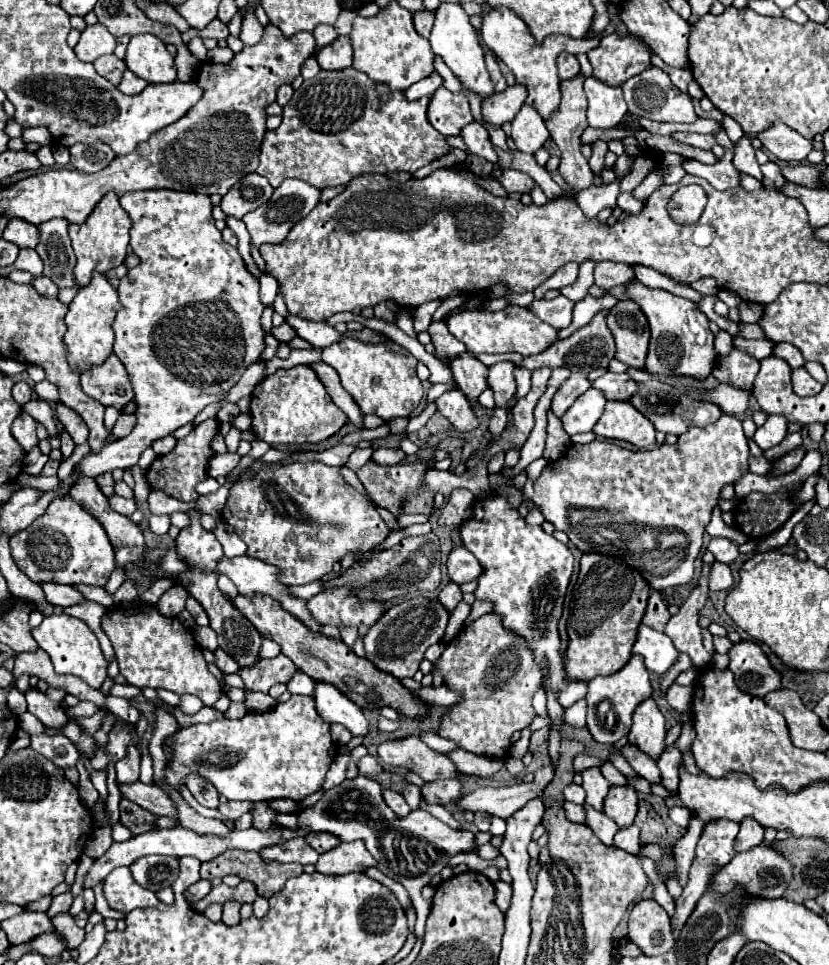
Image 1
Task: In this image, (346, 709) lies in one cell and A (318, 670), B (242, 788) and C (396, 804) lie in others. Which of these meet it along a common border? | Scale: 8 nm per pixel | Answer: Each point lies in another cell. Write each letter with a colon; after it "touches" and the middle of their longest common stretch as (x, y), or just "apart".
A: touches (342, 692)
B: touches (318, 712)
C: apart

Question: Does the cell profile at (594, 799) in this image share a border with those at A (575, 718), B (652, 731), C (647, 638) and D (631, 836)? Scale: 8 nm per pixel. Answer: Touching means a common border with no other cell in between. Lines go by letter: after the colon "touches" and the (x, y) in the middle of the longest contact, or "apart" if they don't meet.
A: apart
B: apart
C: apart
D: apart

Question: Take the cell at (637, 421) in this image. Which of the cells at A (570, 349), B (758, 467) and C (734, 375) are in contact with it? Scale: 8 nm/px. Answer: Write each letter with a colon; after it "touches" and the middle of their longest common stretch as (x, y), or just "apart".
A: apart
B: apart
C: apart

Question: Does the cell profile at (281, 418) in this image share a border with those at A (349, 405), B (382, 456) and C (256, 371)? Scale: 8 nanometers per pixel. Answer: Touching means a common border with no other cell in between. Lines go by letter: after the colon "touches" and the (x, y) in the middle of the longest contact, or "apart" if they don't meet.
A: touches (328, 394)
B: apart
C: touches (256, 385)

